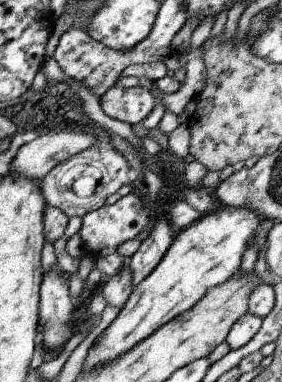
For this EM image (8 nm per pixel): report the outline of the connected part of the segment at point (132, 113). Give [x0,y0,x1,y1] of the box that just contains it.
[99,82,156,127]

